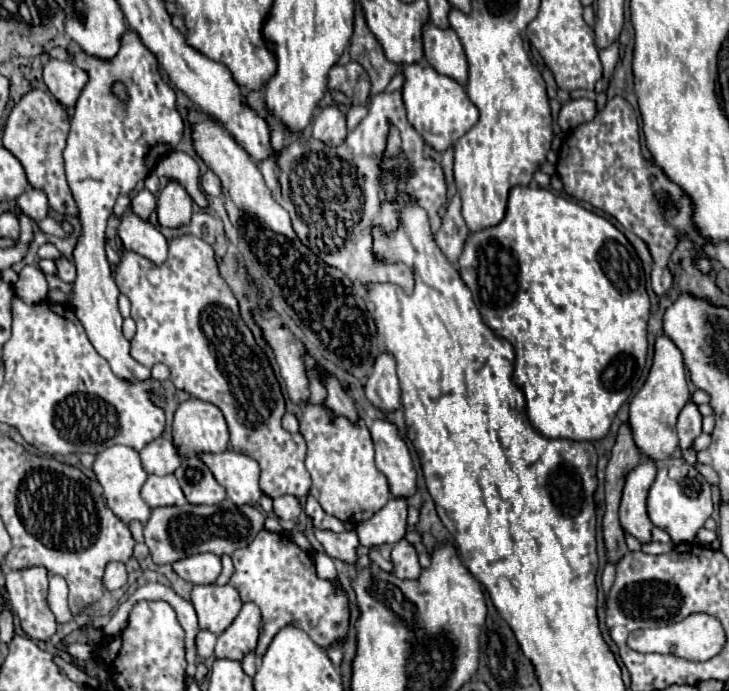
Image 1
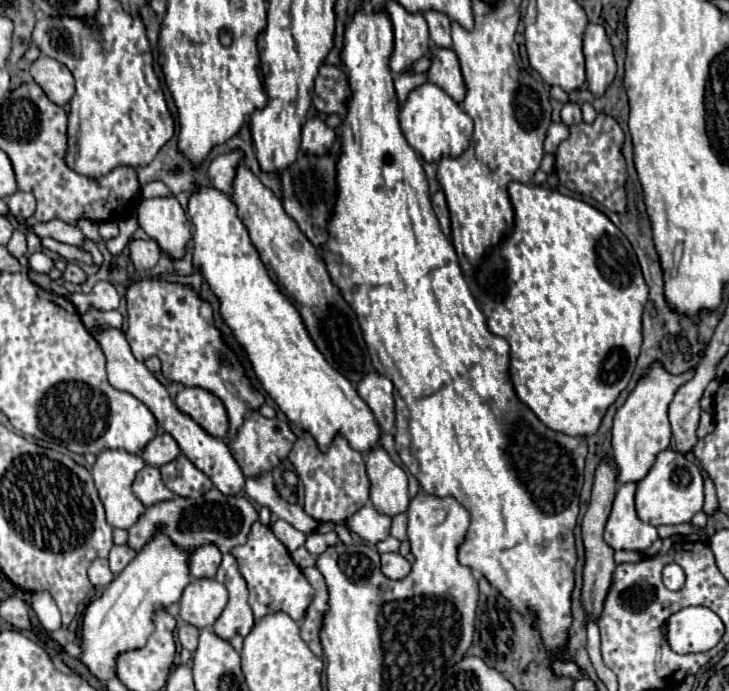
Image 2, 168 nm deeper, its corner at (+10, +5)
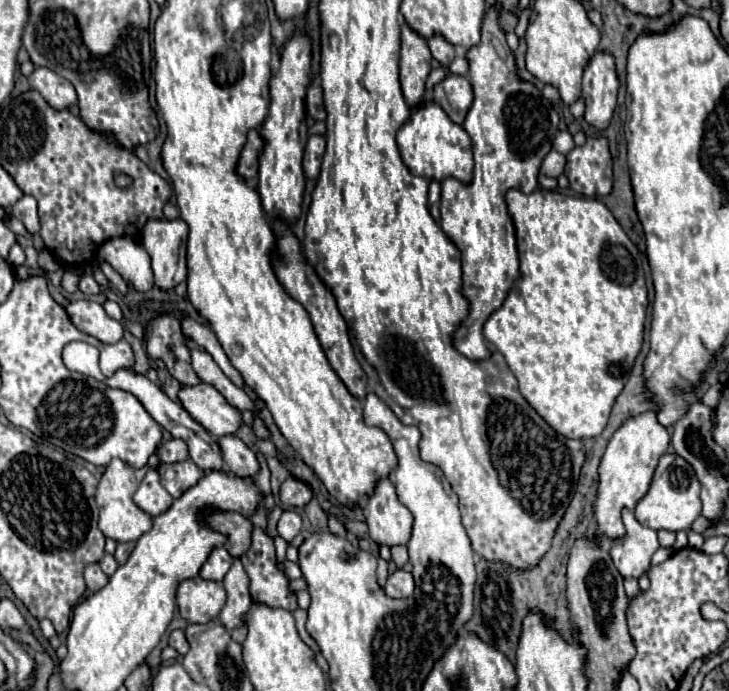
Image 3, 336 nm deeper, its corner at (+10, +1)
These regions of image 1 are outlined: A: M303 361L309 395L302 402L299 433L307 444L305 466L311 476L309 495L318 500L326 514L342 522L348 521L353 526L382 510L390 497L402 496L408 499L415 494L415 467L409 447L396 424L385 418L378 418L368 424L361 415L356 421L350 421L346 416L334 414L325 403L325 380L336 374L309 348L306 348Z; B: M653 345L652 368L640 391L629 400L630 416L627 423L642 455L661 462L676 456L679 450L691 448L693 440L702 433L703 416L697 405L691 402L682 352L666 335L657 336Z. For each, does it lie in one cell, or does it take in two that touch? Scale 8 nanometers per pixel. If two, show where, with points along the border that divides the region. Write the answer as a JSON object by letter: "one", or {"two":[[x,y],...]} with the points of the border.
{"A":{"two":[[369,424],[368,430],[374,450],[375,465],[387,480],[389,490],[393,495]]},"B":{"two":[[690,401],[681,408],[676,418],[675,427],[679,449]]}}

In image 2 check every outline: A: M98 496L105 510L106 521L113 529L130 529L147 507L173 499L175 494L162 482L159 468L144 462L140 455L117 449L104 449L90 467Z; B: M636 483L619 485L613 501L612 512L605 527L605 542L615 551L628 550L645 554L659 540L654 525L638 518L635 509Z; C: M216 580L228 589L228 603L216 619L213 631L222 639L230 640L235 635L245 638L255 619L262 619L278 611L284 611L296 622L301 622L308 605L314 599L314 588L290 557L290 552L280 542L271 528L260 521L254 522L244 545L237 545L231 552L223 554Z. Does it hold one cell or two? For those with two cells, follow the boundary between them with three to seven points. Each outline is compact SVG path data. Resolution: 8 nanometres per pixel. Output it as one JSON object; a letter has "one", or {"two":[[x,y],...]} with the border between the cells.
{"A":{"two":[[146,463],[133,478],[131,486],[133,494],[146,507]]},"B":"one","C":{"two":[[231,552],[239,572],[246,583],[248,603],[255,618]]}}

